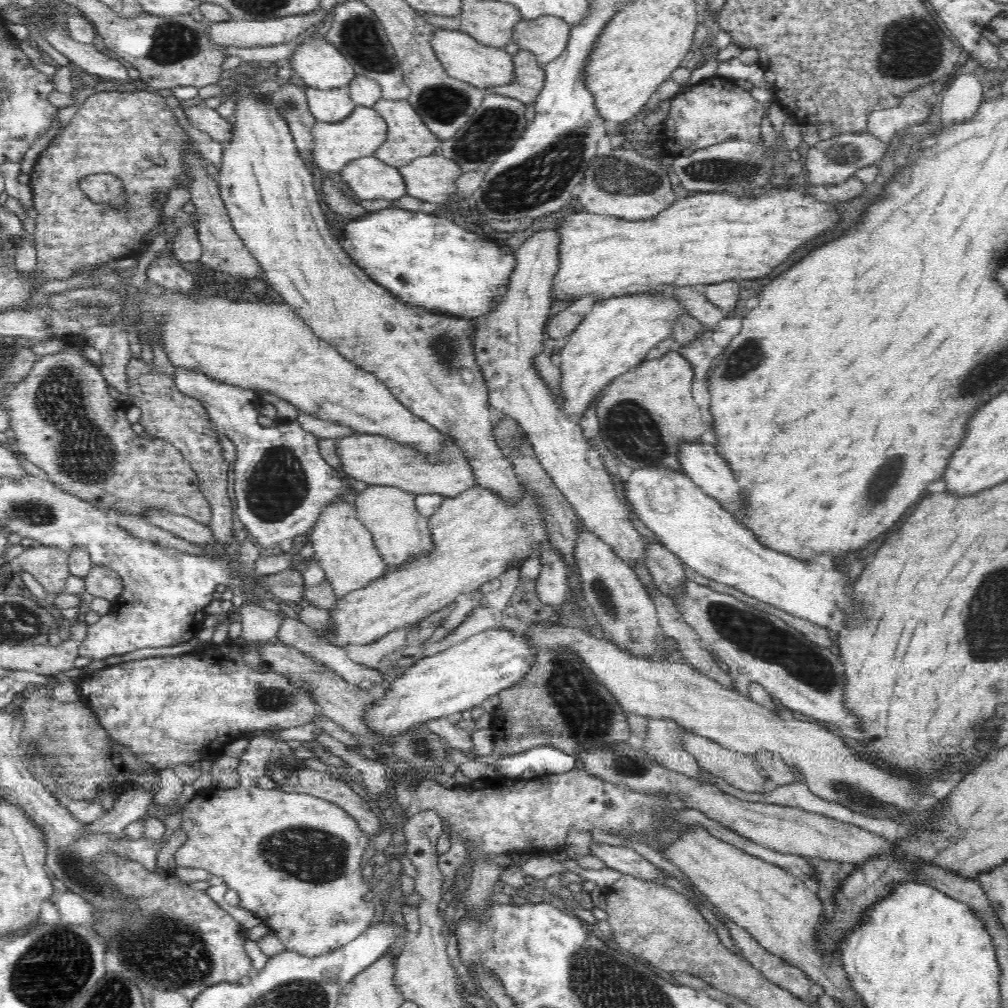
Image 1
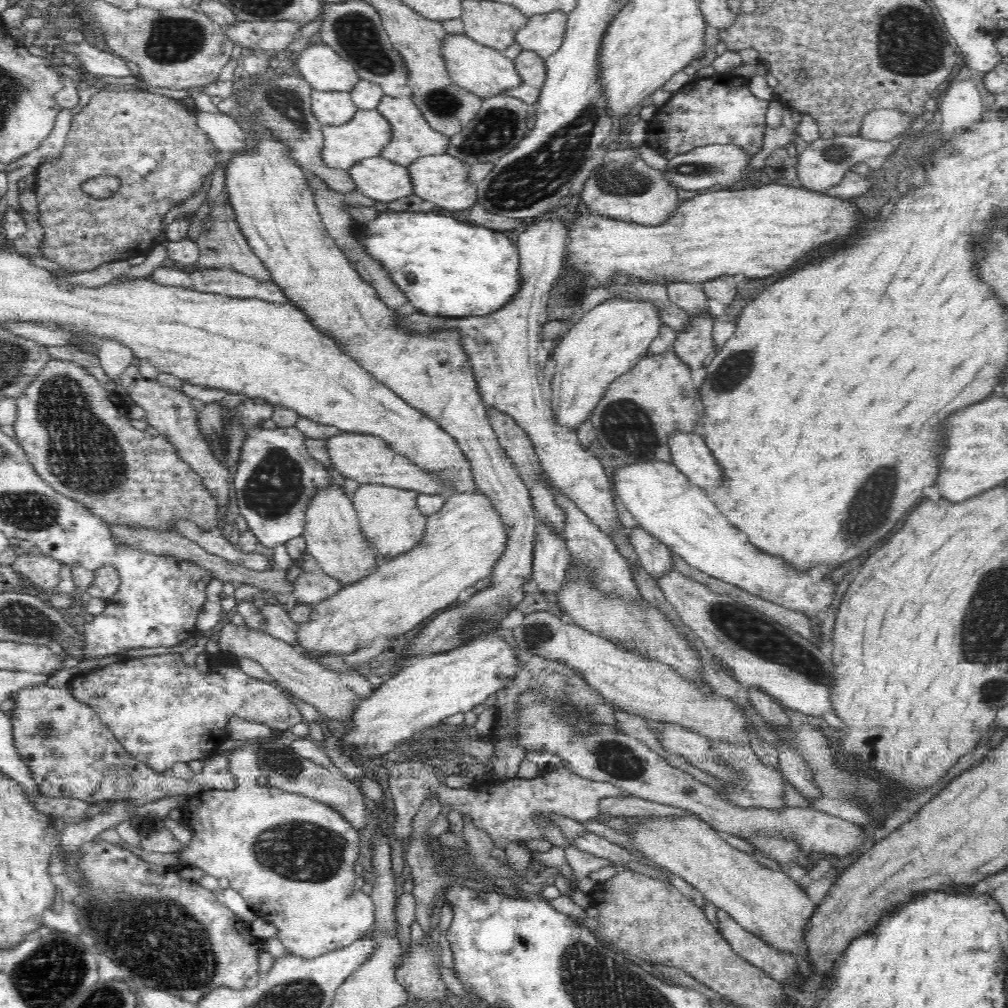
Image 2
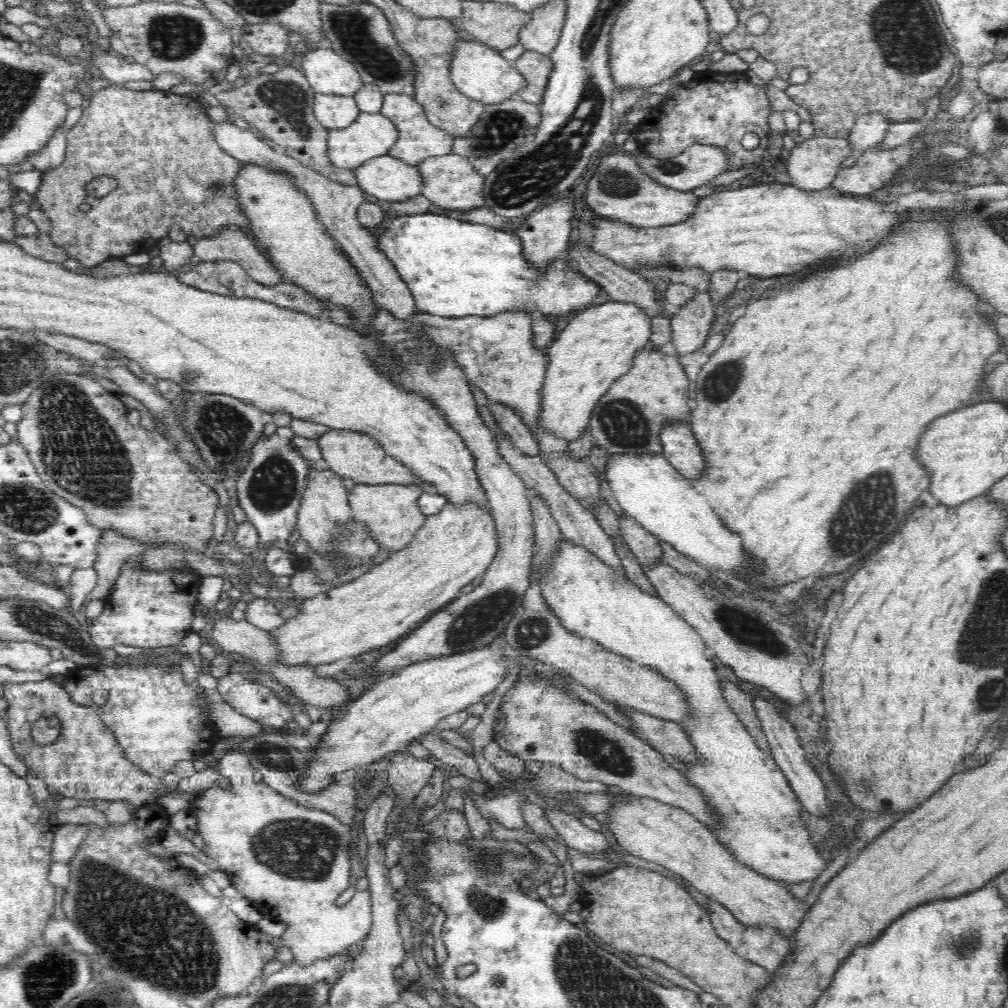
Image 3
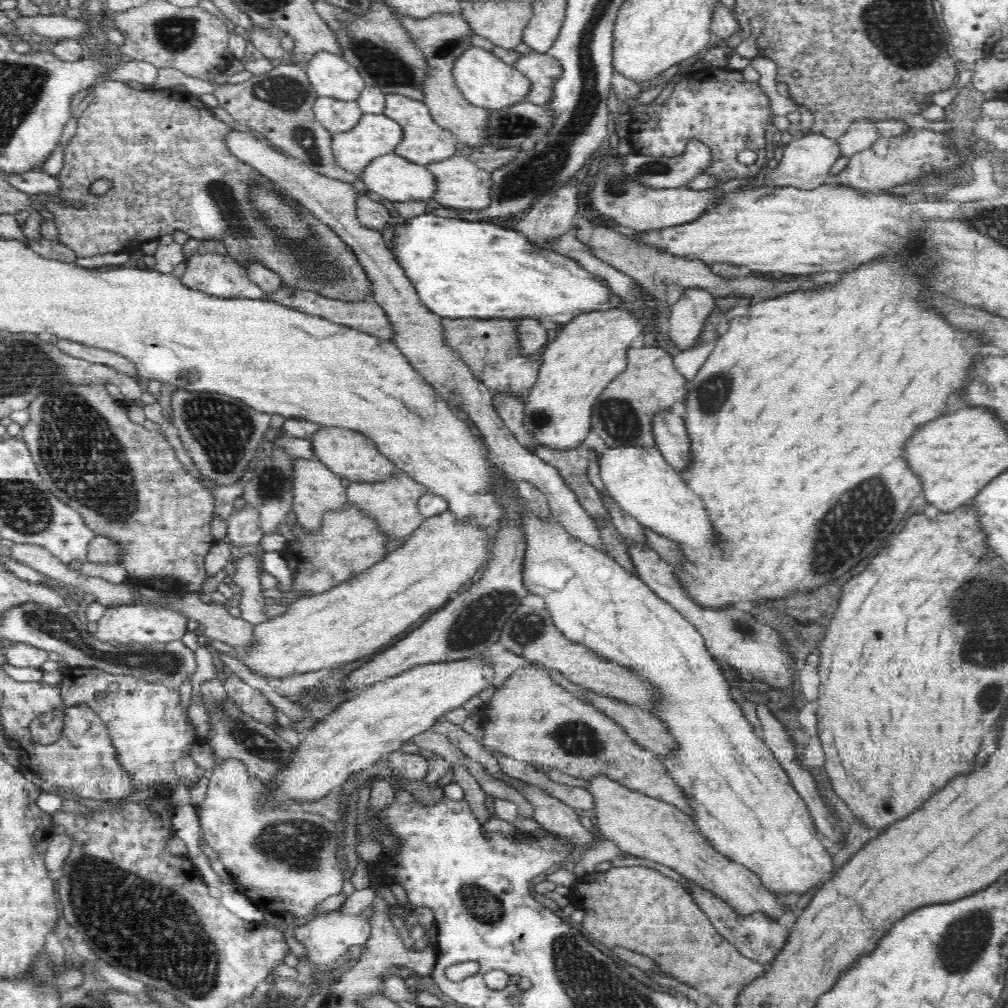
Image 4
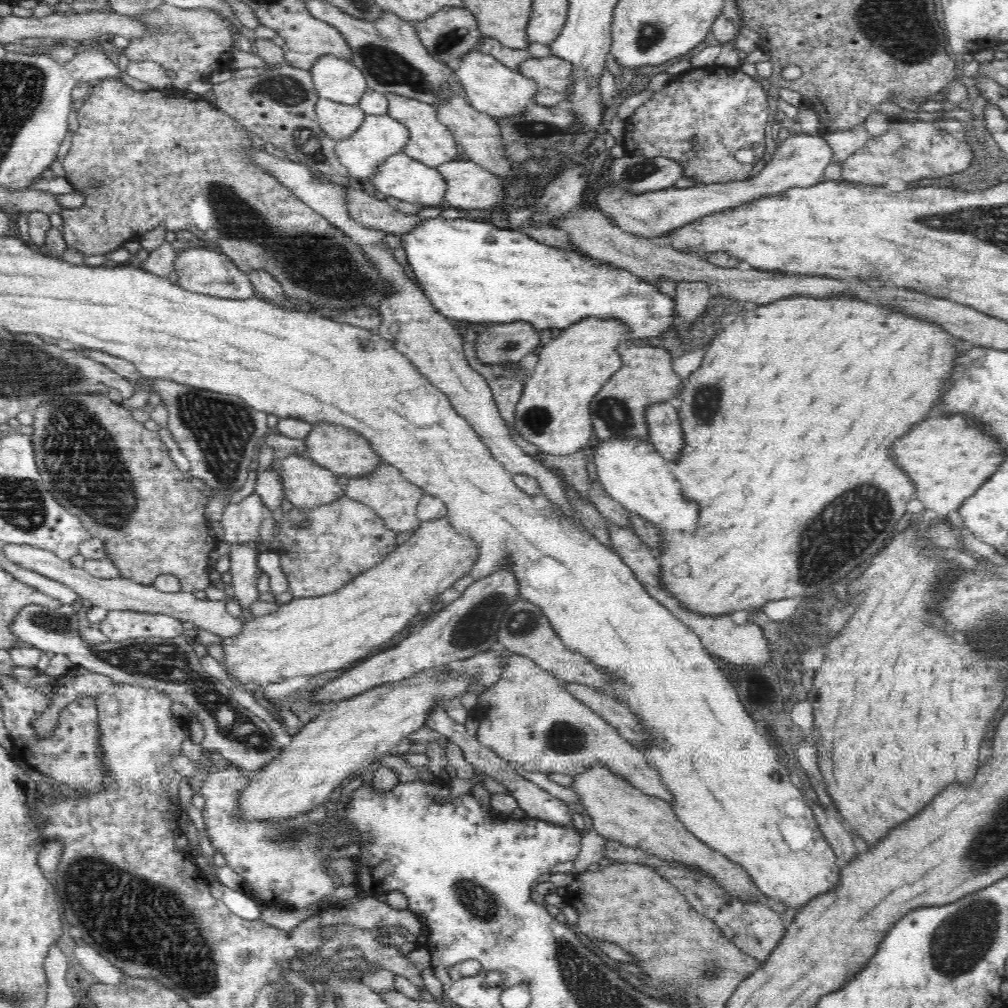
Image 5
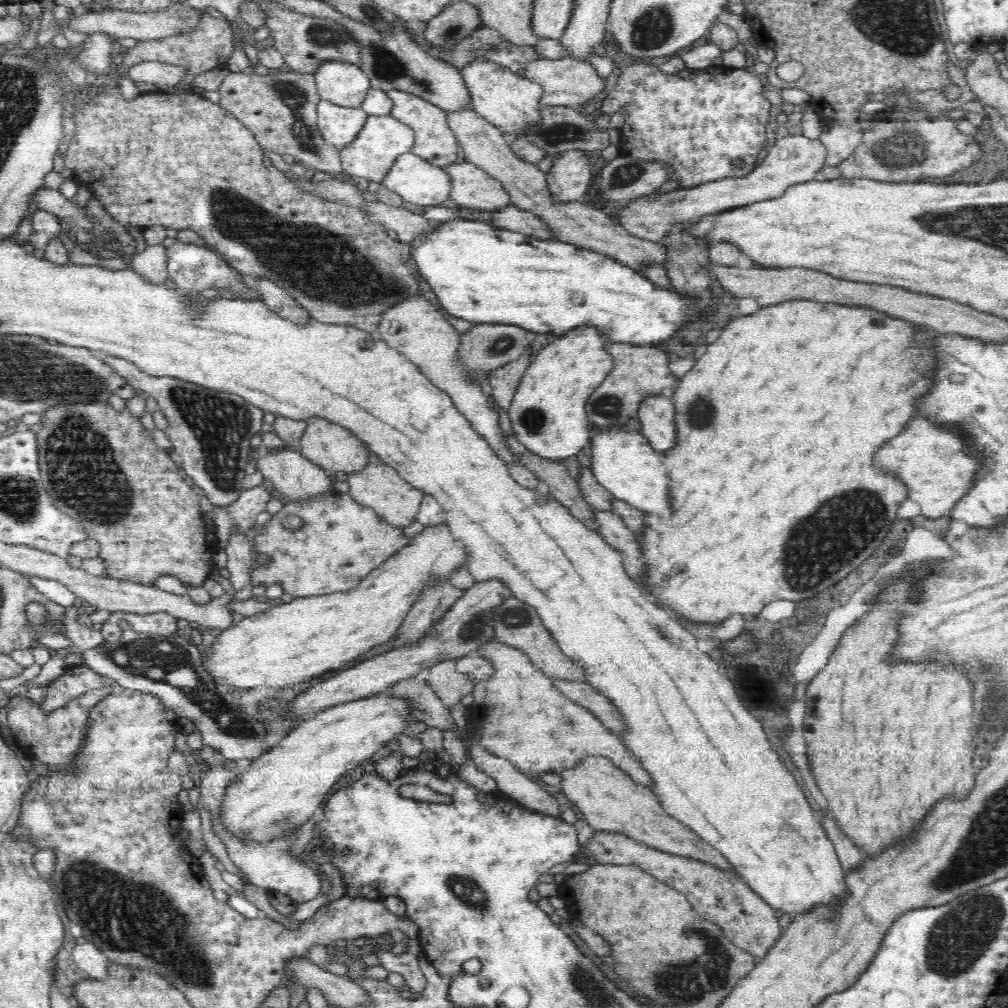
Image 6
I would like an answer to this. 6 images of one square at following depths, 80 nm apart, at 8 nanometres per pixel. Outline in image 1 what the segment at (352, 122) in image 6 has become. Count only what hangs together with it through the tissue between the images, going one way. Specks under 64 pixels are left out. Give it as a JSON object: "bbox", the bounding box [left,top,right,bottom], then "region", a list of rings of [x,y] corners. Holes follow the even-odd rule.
{"bbox":[306,88,356,123],"region":[[[309,88],[306,92],[310,113],[317,121],[338,123],[348,119],[354,112],[356,104],[350,99],[349,88],[320,90]]]}

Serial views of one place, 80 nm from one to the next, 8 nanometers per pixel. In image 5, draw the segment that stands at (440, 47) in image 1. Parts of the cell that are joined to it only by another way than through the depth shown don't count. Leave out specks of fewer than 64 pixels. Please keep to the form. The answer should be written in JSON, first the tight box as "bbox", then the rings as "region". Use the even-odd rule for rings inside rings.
{"bbox":[455,52,540,121],"region":[[[482,52],[466,53],[455,75],[462,86],[466,101],[483,115],[499,121],[524,117],[529,112],[528,108],[535,103],[540,91],[534,80],[519,74],[519,71],[507,68]]]}

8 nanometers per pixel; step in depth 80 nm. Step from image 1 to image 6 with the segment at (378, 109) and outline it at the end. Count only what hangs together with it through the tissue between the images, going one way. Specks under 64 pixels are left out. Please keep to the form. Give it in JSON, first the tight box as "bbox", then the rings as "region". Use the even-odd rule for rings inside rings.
{"bbox":[387,90,458,167],"region":[[[390,90],[387,96],[393,101],[389,116],[396,118],[414,131],[415,139],[411,153],[428,160],[430,164],[440,167],[454,164],[458,161],[458,141],[449,126],[448,112],[438,109],[436,105],[426,102],[412,94],[400,90]]]}

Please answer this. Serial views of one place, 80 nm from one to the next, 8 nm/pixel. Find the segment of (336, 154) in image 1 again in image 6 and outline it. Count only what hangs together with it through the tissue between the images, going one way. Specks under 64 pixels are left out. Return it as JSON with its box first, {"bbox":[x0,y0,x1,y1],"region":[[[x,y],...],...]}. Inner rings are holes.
{"bbox":[339,115,415,183],"region":[[[369,115],[361,132],[358,132],[358,136],[339,152],[343,176],[362,176],[369,181],[381,183],[395,160],[401,154],[411,150],[415,136],[412,128],[392,116]]]}

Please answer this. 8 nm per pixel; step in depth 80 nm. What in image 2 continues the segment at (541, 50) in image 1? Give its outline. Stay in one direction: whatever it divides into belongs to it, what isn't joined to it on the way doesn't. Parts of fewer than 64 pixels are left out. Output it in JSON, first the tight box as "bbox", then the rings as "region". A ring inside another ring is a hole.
{"bbox":[515,10,568,59],"region":[[[554,10],[554,12],[548,12],[548,14],[536,14],[529,17],[528,22],[516,31],[515,41],[523,47],[523,51],[533,51],[538,53],[542,59],[548,59],[551,54],[556,53],[560,49],[562,44],[564,32],[566,32],[566,22],[568,16],[566,16],[560,10]]]}

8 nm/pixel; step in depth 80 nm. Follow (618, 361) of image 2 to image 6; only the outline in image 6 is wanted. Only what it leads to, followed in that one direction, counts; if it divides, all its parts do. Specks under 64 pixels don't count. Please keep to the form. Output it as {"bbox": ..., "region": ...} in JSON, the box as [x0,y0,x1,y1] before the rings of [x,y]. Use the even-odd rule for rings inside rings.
{"bbox":[507,328,614,461],"region":[[[594,328],[572,330],[544,346],[522,374],[507,413],[514,436],[528,451],[559,461],[574,457],[590,442],[595,429],[586,414],[586,401],[614,368],[604,346],[606,340]]]}

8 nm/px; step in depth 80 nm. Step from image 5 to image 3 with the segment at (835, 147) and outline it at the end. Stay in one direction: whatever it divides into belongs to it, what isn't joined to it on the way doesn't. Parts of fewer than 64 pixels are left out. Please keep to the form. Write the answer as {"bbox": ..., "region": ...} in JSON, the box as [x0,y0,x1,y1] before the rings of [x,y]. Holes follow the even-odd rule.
{"bbox":[847,115,891,151],"region":[[[866,115],[857,120],[847,137],[851,150],[866,151],[876,147],[886,138],[891,120],[886,116]]]}

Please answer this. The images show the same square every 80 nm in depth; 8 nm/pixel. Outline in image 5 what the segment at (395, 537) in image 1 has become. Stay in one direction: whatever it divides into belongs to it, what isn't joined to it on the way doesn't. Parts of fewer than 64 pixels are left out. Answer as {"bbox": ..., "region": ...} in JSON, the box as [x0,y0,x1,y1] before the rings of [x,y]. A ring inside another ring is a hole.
{"bbox":[344,461,425,532],"region":[[[381,461],[367,475],[348,478],[344,491],[346,497],[372,508],[384,521],[386,528],[394,532],[416,531],[422,523],[417,515],[417,506],[425,495],[423,488],[416,487],[407,481],[400,470],[391,464]]]}

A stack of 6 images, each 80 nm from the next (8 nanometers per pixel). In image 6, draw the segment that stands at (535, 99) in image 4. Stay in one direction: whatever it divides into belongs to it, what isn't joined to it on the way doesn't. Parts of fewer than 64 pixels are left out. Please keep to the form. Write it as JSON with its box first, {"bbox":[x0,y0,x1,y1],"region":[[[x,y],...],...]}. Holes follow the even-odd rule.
{"bbox":[525,58,607,107],"region":[[[572,58],[542,59],[526,67],[525,78],[536,82],[543,89],[542,107],[580,106],[588,100],[600,95],[605,89],[607,80],[588,63]]]}

